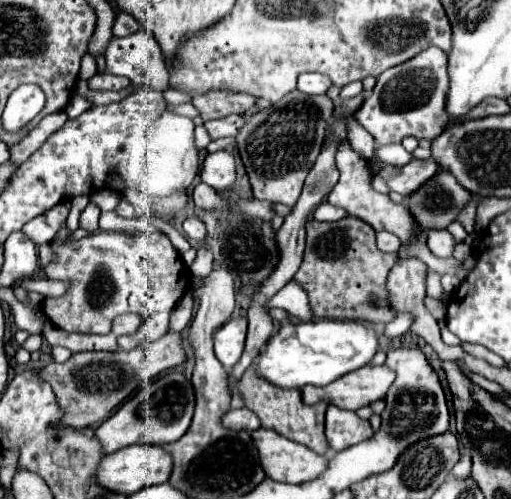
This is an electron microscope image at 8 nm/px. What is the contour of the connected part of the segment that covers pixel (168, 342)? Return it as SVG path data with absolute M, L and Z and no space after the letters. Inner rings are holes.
M168 331L164 337L138 345L130 351L84 351L72 355L66 363L48 363L42 369L46 381L50 381L54 395L58 399L58 407L62 409L62 427L82 429L94 427L106 421L112 411L132 395L140 381L152 379L158 373L180 367L186 363L184 351L184 333Z

